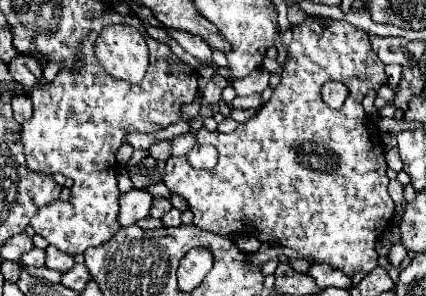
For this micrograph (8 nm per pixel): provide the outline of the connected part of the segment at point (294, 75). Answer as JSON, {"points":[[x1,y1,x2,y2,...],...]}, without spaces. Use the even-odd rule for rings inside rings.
{"points":[[304,20,292,26,292,44,284,62,282,82,272,92,272,98,248,122,238,124,230,134,208,130,202,126,196,134,200,144,214,144,220,152,220,162,214,170,194,170,186,156,168,158,164,184,172,194,182,196,194,212,194,226,220,236,250,234,260,242,278,244,296,250,302,258,324,262,346,276,358,272,370,274,378,262,374,244,386,230,394,202,388,194,388,176,384,160,384,144,376,124,366,116,362,98,380,84,386,84,385,64,370,48,368,32,344,20],[326,80,342,80,350,88,350,96,340,110,332,110,322,102,322,84]]}

